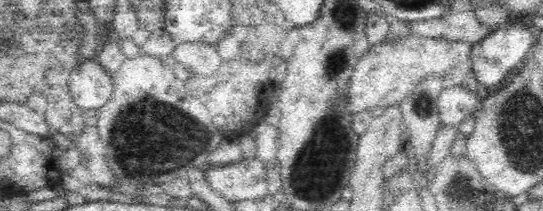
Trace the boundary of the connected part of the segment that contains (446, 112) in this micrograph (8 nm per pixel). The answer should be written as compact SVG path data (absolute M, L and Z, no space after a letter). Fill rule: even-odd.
M464 86L443 89L438 99L441 124L461 125L475 114L483 95L470 93Z

